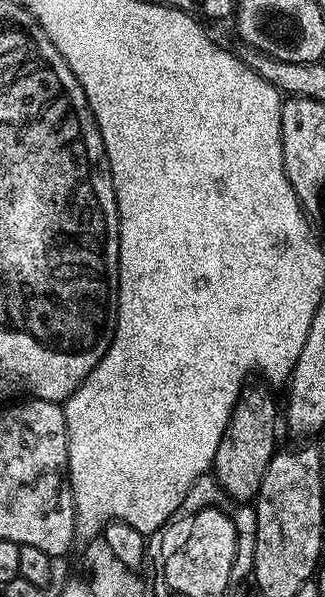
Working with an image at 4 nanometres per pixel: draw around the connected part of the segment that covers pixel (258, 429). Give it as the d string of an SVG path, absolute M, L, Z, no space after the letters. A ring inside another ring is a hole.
M251 383L242 389L238 404L232 410L228 426L222 435L216 458L212 465L212 475L218 481L223 493L234 502L250 502L255 499L262 485L266 468L274 457L280 432L280 404L265 388L267 385Z

